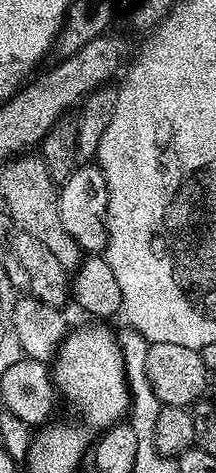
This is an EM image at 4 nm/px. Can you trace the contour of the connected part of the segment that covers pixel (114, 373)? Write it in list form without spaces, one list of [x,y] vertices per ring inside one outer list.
[[[94,323],[91,329],[71,332],[56,354],[52,376],[63,398],[78,401],[82,421],[90,429],[105,431],[119,424],[130,407],[130,391],[126,385],[125,365],[115,334],[105,329],[105,324]]]

